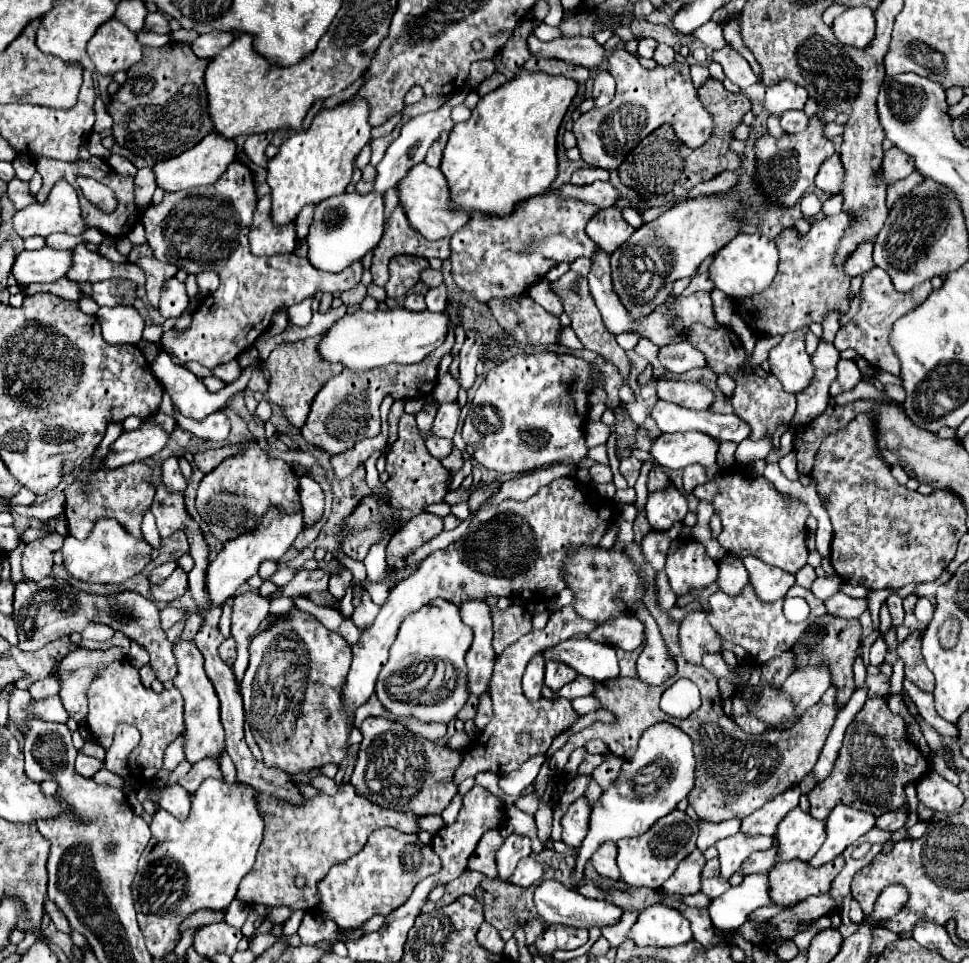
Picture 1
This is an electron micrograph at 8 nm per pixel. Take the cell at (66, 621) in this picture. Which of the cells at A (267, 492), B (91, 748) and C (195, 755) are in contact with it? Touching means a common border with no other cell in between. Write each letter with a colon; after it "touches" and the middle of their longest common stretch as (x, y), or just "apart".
A: apart
B: apart
C: touches (176, 662)

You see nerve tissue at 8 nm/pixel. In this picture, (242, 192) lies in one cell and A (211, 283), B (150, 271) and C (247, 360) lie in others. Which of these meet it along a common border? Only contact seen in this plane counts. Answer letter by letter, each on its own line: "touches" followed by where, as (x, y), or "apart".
A: touches (219, 280)
B: touches (165, 261)
C: touches (245, 350)

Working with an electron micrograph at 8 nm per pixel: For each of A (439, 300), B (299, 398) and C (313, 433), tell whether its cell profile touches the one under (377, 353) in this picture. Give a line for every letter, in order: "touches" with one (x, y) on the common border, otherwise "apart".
A: touches (434, 311)
B: touches (325, 359)
C: touches (402, 363)

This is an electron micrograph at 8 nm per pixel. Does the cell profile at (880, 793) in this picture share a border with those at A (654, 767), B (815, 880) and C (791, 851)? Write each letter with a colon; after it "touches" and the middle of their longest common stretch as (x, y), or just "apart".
A: apart
B: apart
C: touches (816, 817)

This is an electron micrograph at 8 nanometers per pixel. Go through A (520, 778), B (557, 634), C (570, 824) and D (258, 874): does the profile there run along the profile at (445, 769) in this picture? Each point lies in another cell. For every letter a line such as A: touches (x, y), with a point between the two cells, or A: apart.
A: apart
B: touches (456, 768)
C: apart
D: touches (378, 804)

